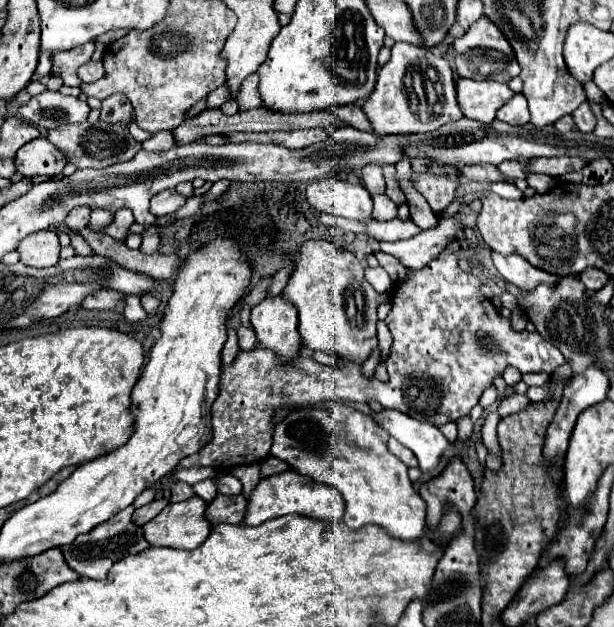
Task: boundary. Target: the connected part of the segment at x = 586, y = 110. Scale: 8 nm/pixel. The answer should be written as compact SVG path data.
M582 102L582 104L574 110L572 118L574 118L576 126L580 128L580 132L592 132L594 126L596 126L596 116L594 116L594 112L590 110L590 104L588 104L588 102Z

